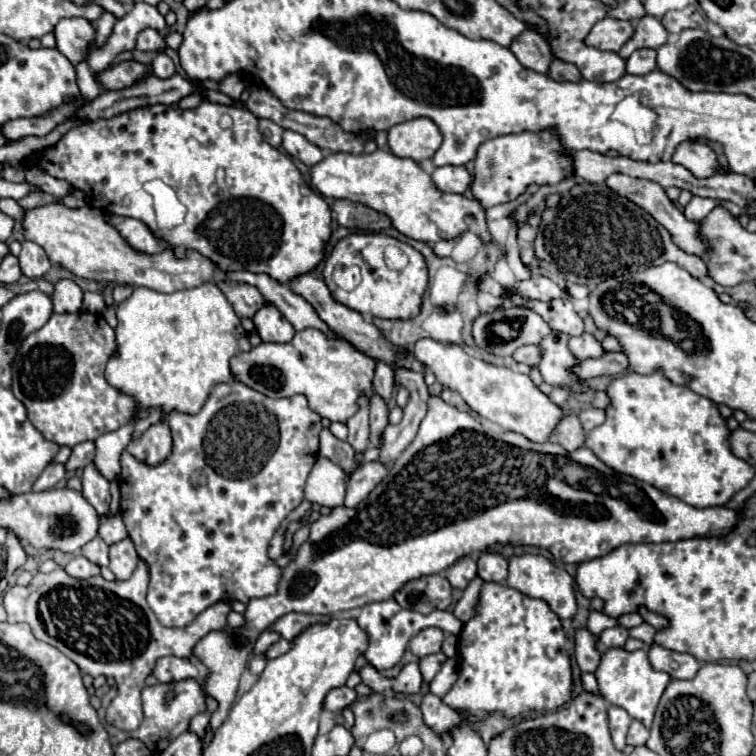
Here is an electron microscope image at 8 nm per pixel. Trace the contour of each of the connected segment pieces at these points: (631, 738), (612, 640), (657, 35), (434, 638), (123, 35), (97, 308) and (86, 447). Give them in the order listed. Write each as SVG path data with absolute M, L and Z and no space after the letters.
M632 720L630 732L628 732L628 744L642 746L642 744L646 744L646 740L648 740L648 730L638 720Z
M614 626L600 634L600 644L604 648L622 648L626 640L628 640L628 630L624 626Z
M644 16L644 18L640 18L640 22L636 26L634 36L620 48L618 54L626 60L626 58L630 58L630 54L634 50L640 50L640 48L658 50L666 42L668 42L668 30L662 26L662 22L656 20L654 16Z
M424 628L416 636L410 638L408 648L410 648L412 654L416 654L418 658L422 658L422 656L438 652L442 640L444 640L444 634L438 628Z
M138 2L126 16L116 20L106 44L90 54L88 66L92 66L96 74L106 70L118 54L135 48L138 32L142 32L144 28L154 28L162 32L166 30L166 22L164 22L164 16L158 14L154 6Z
M84 292L84 310L92 312L92 314L100 314L106 308L104 298L96 292Z
M80 442L72 448L72 454L64 466L72 474L78 468L86 468L92 460L94 460L94 442Z

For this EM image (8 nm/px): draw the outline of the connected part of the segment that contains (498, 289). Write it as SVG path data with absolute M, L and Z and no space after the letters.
M484 276L484 278L480 280L478 288L480 288L482 292L490 292L490 294L492 294L492 296L496 296L496 298L500 298L500 296L502 296L502 292L504 292L504 288L502 288L494 278L490 278L490 276Z

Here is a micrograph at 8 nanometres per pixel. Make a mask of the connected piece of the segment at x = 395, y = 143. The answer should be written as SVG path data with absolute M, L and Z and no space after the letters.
M414 118L388 130L390 152L400 158L412 158L416 162L432 158L440 144L442 134L438 126L428 118Z

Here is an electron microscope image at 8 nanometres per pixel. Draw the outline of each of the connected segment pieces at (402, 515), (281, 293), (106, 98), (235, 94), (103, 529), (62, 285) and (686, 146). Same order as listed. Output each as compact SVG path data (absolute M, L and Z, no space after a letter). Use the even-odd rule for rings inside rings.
M430 396L430 402L428 402L428 414L424 416L424 420L420 422L420 428L418 428L418 434L416 438L412 440L412 444L402 452L400 460L396 460L396 464L392 464L392 468L388 470L386 478L370 492L370 496L358 504L358 508L344 508L344 506L338 506L338 508L332 508L330 514L322 514L318 520L314 520L310 524L310 536L308 540L298 548L298 554L296 558L284 568L282 572L282 578L280 578L280 588L276 594L272 596L264 596L264 598L256 598L256 600L250 600L248 606L246 606L246 626L240 628L240 630L228 630L226 636L230 636L230 640L224 640L224 642L214 642L216 634L210 632L204 640L200 640L200 644L196 644L194 648L194 656L198 660L202 660L202 664L208 668L208 678L206 678L206 692L210 696L214 696L218 700L218 710L212 714L210 718L210 728L216 732L220 728L220 724L228 718L228 712L232 708L232 700L236 696L236 688L238 688L238 680L240 680L240 674L246 670L246 660L252 652L252 644L256 642L256 636L260 636L260 632L264 632L266 628L270 628L272 620L288 614L288 612L302 612L302 614L320 614L320 616L332 616L336 612L342 612L342 610L350 610L350 608L358 608L358 606L366 606L366 604L372 604L372 602L382 602L382 600L388 600L392 598L406 582L410 580L418 580L422 576L430 576L430 574L440 574L444 572L448 566L456 564L458 560L462 560L464 556L472 556L472 554L480 554L488 548L494 548L496 544L512 544L512 546L536 546L536 548L542 548L542 550L548 550L554 560L558 564L580 564L580 562L588 562L588 560L594 560L598 556L606 556L608 552L612 552L614 548L622 546L622 544L638 544L638 542L654 542L654 544L662 544L662 542L678 542L678 540L686 540L686 538L726 538L730 532L734 532L734 528L738 526L738 522L742 520L742 512L740 508L728 508L728 506L712 506L712 508L692 508L688 504L684 504L682 500L674 498L674 496L666 496L662 494L660 490L652 488L650 484L646 482L640 482L632 476L624 476L624 474L618 474L614 472L612 468L608 468L604 462L600 462L596 458L596 454L588 448L578 448L574 452L566 452L564 448L560 448L560 444L554 444L554 442L548 442L548 444L536 444L536 442L530 442L528 438L520 436L520 434L514 434L514 432L504 432L502 428L498 426L486 426L484 422L476 420L474 416L470 416L468 412L460 412L456 406L450 406L446 404L444 400L440 400L438 396ZM532 486L538 486L542 488L542 496L532 496Z
M240 270L240 272L228 272L226 274L230 282L238 282L238 284L250 284L256 286L262 296L266 300L270 300L284 316L286 320L296 328L296 330L304 330L304 328L318 328L322 330L326 336L334 334L330 332L330 328L316 316L316 310L298 294L294 294L286 284L280 284L278 280L270 278L268 274L254 274L248 270Z
M148 74L148 76L140 78L138 82L134 82L134 84L128 86L128 88L102 92L96 100L84 104L84 106L76 112L76 116L84 116L84 118L88 118L88 120L112 118L112 116L116 116L116 114L120 114L120 112L126 112L126 110L132 110L132 108L140 108L140 106L146 106L146 104L176 104L182 96L186 96L186 94L190 94L190 92L196 92L196 90L198 90L198 86L190 84L190 80L182 78L180 74L174 74L174 76L166 78L166 80L156 78L154 74Z
M232 74L232 76L226 76L222 82L220 82L220 92L224 92L226 96L230 96L232 100L238 100L242 90L244 90L244 80L242 76L238 78L238 74Z
M112 516L112 518L102 518L104 522L100 524L100 530L98 530L98 536L106 542L106 544L116 544L120 540L124 540L128 534L126 534L126 528L124 528L124 522L120 516Z
M58 280L54 284L54 294L50 298L56 314L78 312L82 306L82 290L72 280Z
M682 142L676 148L672 162L682 164L696 178L710 178L718 174L720 170L716 152L708 144L702 144L702 142Z

